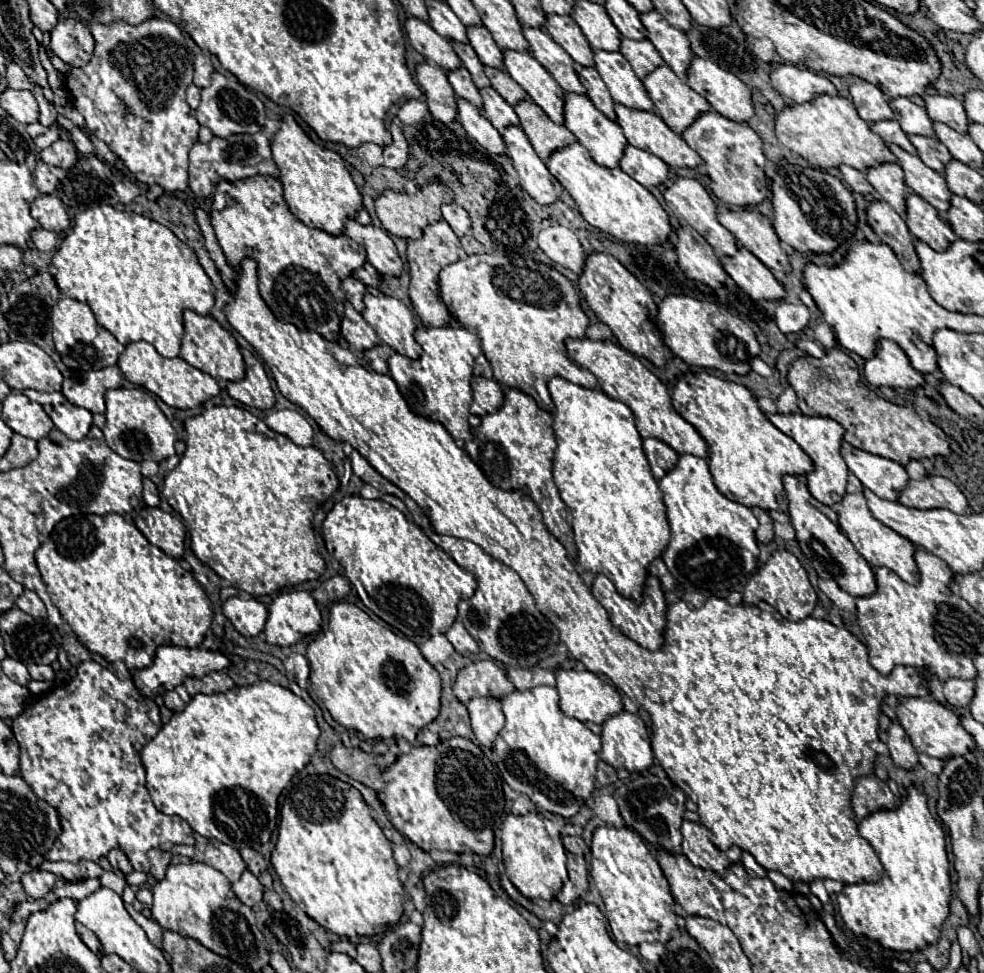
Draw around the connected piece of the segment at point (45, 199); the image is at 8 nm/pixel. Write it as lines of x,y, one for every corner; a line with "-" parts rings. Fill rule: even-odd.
41,195
31,203
31,217
41,223
43,229
53,233
63,233
69,229
69,215
65,205
55,195

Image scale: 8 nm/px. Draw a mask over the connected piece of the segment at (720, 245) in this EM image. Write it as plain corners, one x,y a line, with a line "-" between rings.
675,179
675,183
665,191
665,203
669,205
669,209
675,213
675,217
679,221
685,221
689,223
699,235
703,235
707,239
707,243
715,249
715,253
719,257
723,255
735,255
737,253
737,239
717,221
717,205
715,201
711,199
711,195
707,193
707,189
695,181
695,179

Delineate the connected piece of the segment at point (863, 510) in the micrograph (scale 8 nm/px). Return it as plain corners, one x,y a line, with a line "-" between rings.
861,491
859,493
849,493
849,495
843,497
841,513
839,513
839,527
849,537
849,541
855,545
855,549
867,559
869,565
887,567
887,569
895,571
905,583
911,583
911,585
919,583
919,569
917,569
917,563
915,563
917,545
913,545
909,539
895,533
891,527
877,521
871,515
871,511
867,507
867,501
865,501
865,495

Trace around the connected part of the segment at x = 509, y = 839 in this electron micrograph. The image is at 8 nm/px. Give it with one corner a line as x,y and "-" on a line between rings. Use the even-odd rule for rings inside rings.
537,809
527,815
508,815
505,813
504,819
505,821
501,825
503,863
505,863
509,881
521,891
523,897
549,901
556,895
556,899
558,898
560,902
568,905
574,904
586,894
581,895
569,879
569,869
567,869
569,852
562,844
561,825
544,817
537,812
-
555,869
558,875
555,873
-
559,889
561,889
560,892

